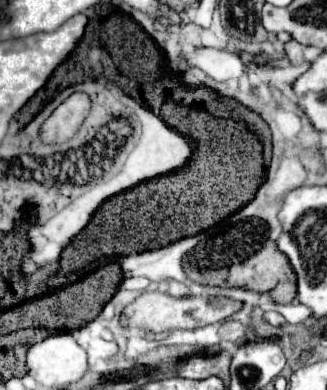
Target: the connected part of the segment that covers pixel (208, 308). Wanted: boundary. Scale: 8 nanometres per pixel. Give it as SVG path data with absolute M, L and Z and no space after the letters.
M152 291L140 295L134 303L130 303L122 311L122 323L128 327L146 329L152 333L162 333L170 329L196 329L210 323L220 323L242 309L240 301L228 299L228 297L204 297L204 295L184 295L184 297L172 297L162 291Z

